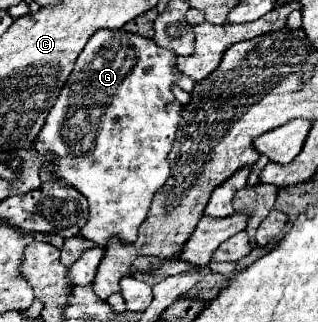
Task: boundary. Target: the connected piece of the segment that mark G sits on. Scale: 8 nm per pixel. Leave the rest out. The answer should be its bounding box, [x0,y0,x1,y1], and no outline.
[35,29,181,247]

